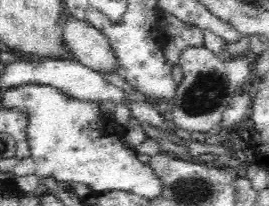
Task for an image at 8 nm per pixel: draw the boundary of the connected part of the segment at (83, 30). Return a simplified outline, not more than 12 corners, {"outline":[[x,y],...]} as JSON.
{"outline":[[72,16],[61,32],[79,63],[114,73],[116,59],[100,29]]}

